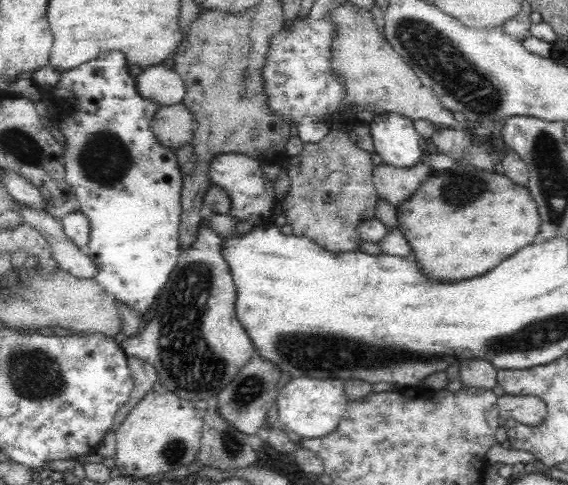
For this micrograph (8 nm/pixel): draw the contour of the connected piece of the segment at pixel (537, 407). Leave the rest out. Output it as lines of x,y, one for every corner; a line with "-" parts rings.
504,394
498,399
501,417
514,419
526,426
539,425
545,419
546,405
539,397

